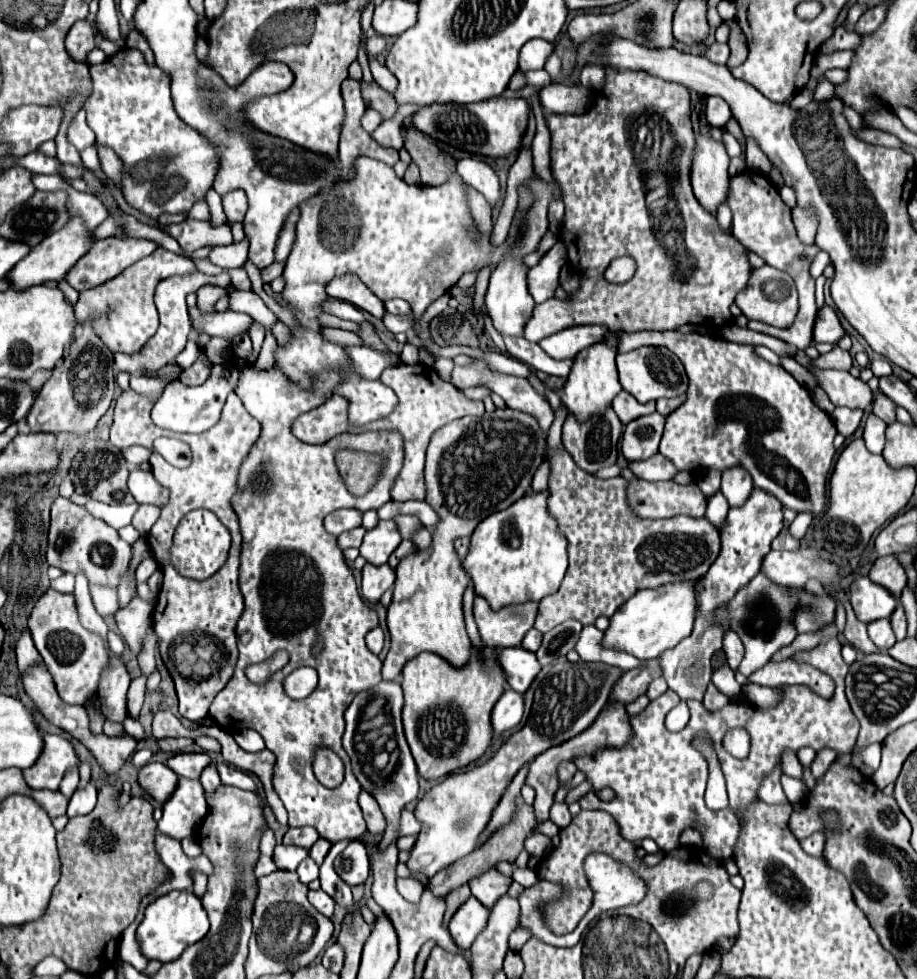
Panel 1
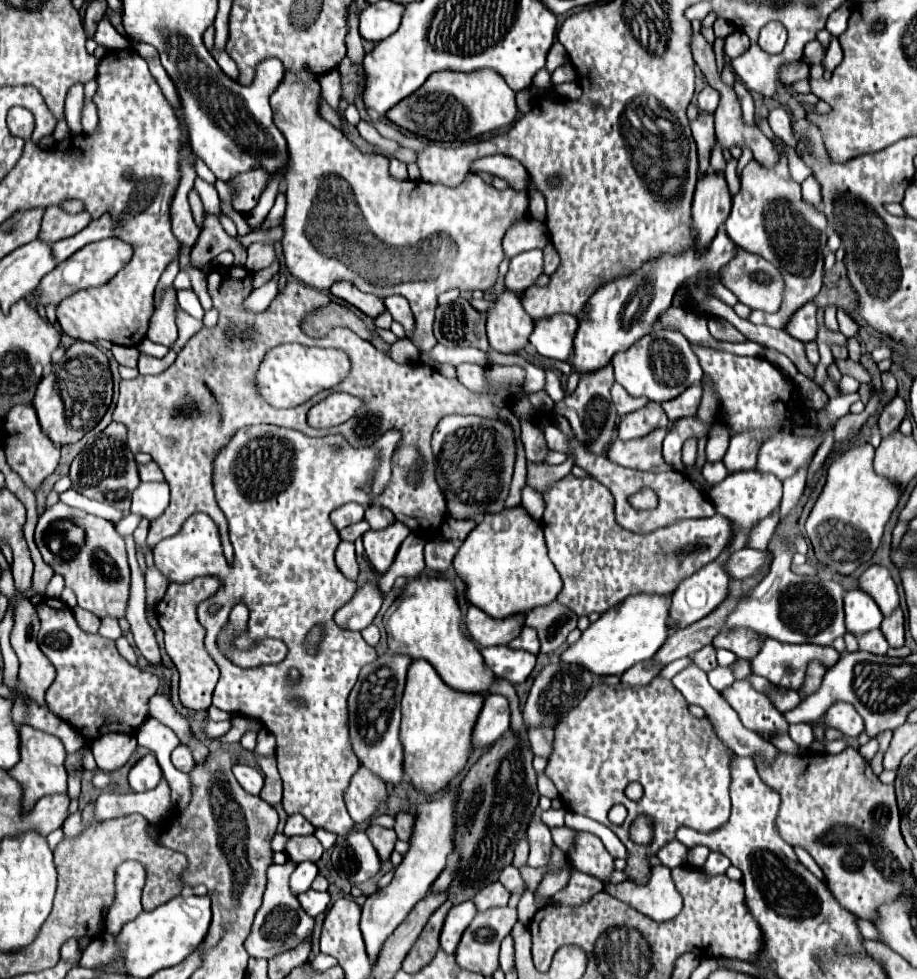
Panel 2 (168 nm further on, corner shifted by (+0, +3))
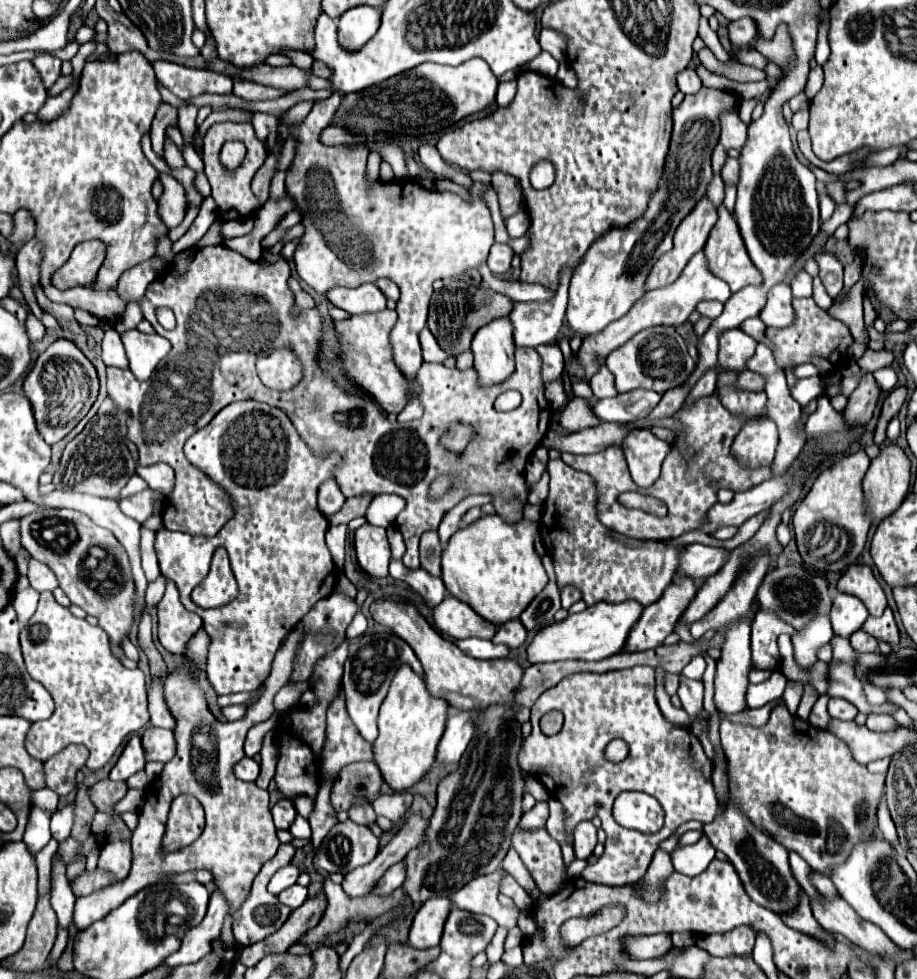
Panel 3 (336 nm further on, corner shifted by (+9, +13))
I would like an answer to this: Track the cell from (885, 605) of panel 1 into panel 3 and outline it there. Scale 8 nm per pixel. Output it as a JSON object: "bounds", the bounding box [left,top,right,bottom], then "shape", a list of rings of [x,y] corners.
{"bounds":[831,593,869,637],"shape":[[[839,593],[835,597],[833,609],[831,609],[831,625],[835,635],[851,637],[855,631],[861,629],[867,617],[869,617],[869,611],[857,597],[845,595],[845,593]]]}

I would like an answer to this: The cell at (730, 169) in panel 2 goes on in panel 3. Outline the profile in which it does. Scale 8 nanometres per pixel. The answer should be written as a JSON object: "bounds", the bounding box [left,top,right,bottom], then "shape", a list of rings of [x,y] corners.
{"bounds":[703,205,761,293],"shape":[[[723,205],[719,209],[719,221],[711,229],[707,245],[703,251],[707,255],[709,269],[713,271],[713,275],[723,279],[731,287],[731,293],[737,293],[739,289],[743,289],[747,285],[759,285],[761,283],[761,273],[753,267],[753,263],[745,251],[745,243],[741,239],[741,233],[737,231],[737,221],[731,217],[731,213]]]}

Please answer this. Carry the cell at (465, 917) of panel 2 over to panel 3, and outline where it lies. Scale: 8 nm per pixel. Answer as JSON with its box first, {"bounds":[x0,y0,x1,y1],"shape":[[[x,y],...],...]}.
{"bounds":[409,897,451,949],"shape":[[[433,897],[425,901],[411,923],[409,945],[415,949],[429,949],[439,945],[443,923],[449,911],[451,911],[451,903],[447,897]]]}

